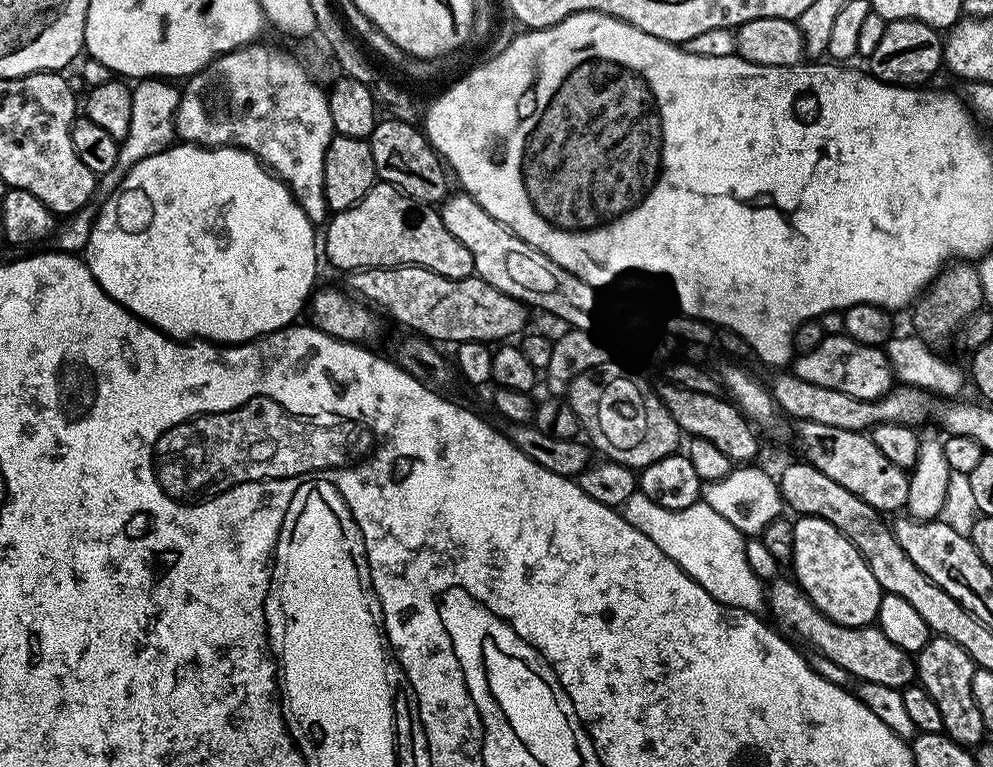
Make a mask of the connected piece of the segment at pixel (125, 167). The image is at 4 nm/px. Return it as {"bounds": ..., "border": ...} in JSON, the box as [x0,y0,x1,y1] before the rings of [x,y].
{"bounds":[94,78,181,204],"border":[[[144,78],[137,84],[139,85],[132,88],[130,130],[128,137],[120,143],[118,162],[113,170],[108,170],[97,181],[94,198],[100,204],[108,200],[110,194],[118,188],[122,179],[134,165],[137,165],[144,158],[164,152],[165,149],[172,146],[176,138],[175,118],[177,108],[180,105],[181,91],[170,85],[173,83],[162,78]]]}

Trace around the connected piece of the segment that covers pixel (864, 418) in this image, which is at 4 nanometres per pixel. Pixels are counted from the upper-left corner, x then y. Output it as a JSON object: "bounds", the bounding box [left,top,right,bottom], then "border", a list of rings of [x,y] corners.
{"bounds":[767,370,934,433],"border":[[[776,370],[772,377],[767,377],[768,389],[776,399],[781,413],[785,417],[793,416],[793,421],[818,422],[821,426],[838,426],[838,430],[854,430],[867,433],[878,424],[907,424],[920,426],[932,412],[934,396],[922,388],[905,386],[893,387],[880,400],[850,398],[842,390],[829,390],[827,386],[818,386],[815,382],[805,382],[791,370]]]}

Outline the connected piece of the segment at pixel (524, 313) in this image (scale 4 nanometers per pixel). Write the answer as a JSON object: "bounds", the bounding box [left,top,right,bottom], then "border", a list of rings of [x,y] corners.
{"bounds":[346,264,529,346],"border":[[[406,264],[403,268],[359,268],[356,272],[347,273],[346,280],[348,280],[347,291],[356,299],[363,300],[365,304],[379,310],[385,317],[393,316],[398,323],[405,324],[408,330],[433,342],[449,340],[457,346],[469,344],[472,340],[504,342],[509,338],[516,338],[512,336],[518,335],[528,320],[529,309],[525,305],[510,294],[490,286],[490,282],[475,274],[466,278],[446,278],[425,268]]]}

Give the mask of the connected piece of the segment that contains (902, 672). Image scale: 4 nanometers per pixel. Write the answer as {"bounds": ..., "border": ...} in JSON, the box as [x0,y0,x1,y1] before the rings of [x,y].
{"bounds":[766,579,916,690],"border":[[[787,579],[772,580],[766,592],[767,611],[772,611],[771,619],[781,629],[789,628],[797,641],[805,640],[813,648],[813,653],[830,658],[834,666],[842,666],[842,670],[849,672],[857,681],[903,690],[916,680],[916,661],[913,653],[902,650],[902,646],[894,646],[894,642],[890,642],[886,634],[882,634],[879,626],[847,628],[826,618],[826,614],[818,611],[795,579]]]}

